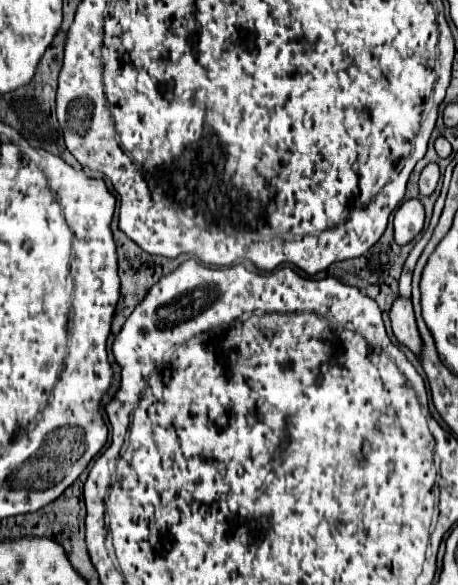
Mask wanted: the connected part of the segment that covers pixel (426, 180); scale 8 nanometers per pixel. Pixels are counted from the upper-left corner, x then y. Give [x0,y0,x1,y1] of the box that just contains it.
[419,162,439,196]

